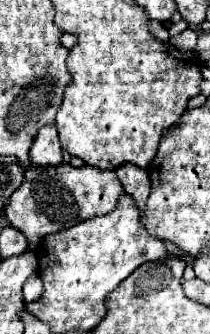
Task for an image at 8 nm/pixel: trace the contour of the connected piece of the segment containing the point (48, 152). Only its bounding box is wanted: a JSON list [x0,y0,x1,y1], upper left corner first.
[30,126,62,166]

